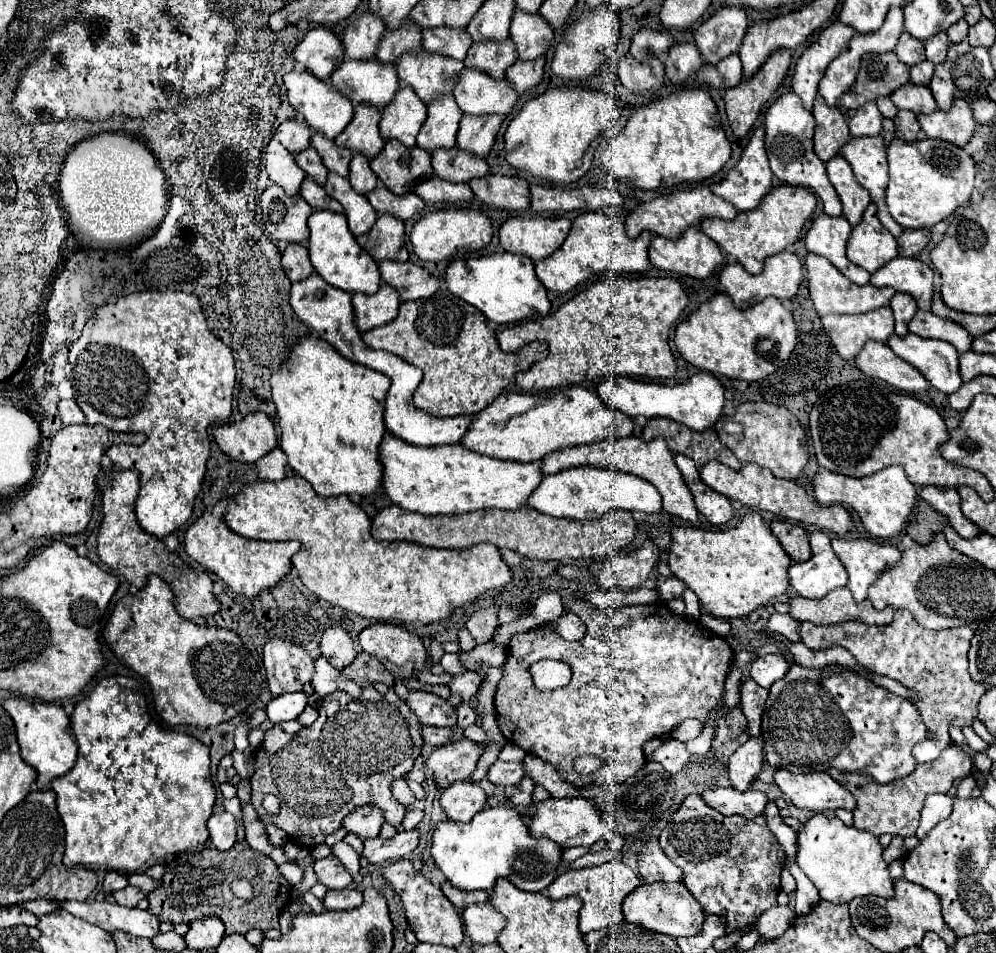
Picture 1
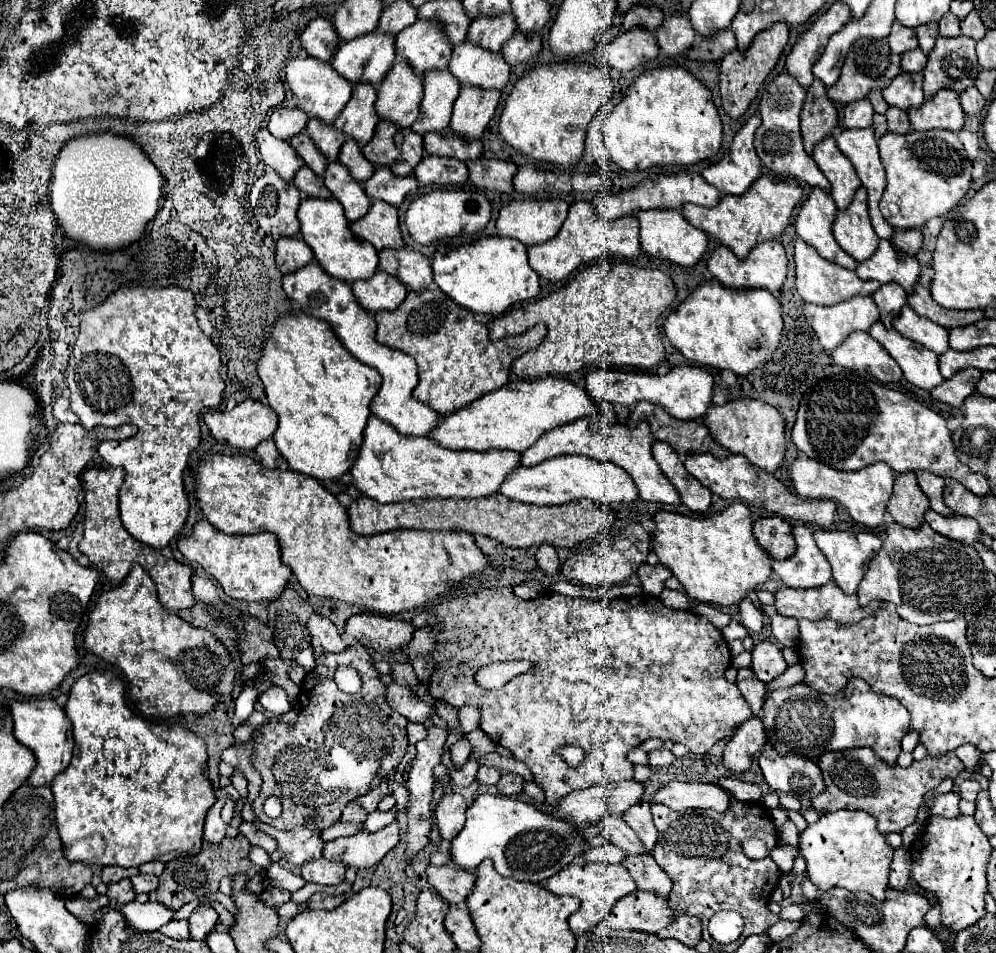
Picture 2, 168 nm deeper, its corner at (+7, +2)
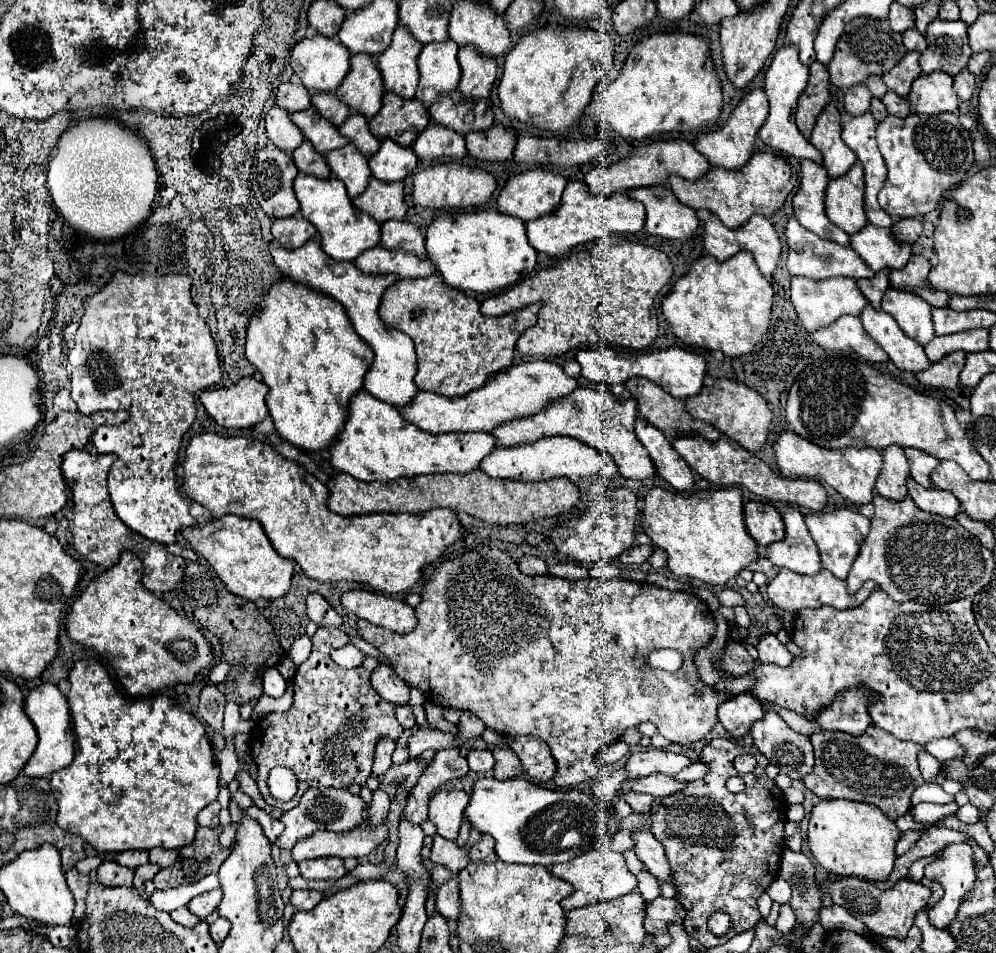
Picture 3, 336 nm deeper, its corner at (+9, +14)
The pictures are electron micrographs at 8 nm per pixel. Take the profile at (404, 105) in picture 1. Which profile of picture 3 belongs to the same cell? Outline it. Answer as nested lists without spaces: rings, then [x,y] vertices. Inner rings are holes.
[[[398,26],[392,36],[392,44],[386,48],[386,52],[382,52],[382,56],[378,56],[378,70],[382,74],[386,92],[394,92],[406,100],[414,98],[420,80],[416,66],[420,50],[422,44],[418,44],[418,40],[414,40],[406,28]]]

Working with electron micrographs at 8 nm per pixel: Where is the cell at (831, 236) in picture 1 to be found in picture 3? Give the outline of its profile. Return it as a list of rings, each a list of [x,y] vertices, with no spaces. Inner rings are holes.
[[[802,160],[802,180],[792,200],[794,216],[804,228],[818,234],[820,238],[848,246],[850,236],[826,218],[826,210],[824,210],[826,186],[828,186],[828,174],[824,166],[818,166],[810,160]]]

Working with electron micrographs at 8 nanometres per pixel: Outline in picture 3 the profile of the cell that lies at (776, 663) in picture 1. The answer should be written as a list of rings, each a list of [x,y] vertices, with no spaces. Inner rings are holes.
[[[774,634],[762,636],[760,642],[756,644],[756,648],[758,648],[758,662],[762,662],[762,664],[788,666],[792,662],[792,654],[786,650],[786,646]]]

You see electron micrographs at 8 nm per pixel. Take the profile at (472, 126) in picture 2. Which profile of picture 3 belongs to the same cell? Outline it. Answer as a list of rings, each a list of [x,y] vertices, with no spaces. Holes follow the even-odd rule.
[[[460,48],[458,62],[462,68],[458,92],[468,100],[488,100],[496,80],[496,60],[478,56],[474,48]]]

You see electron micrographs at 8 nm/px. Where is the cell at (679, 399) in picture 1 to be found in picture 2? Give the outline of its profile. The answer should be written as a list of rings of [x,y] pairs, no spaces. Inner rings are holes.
[[[676,366],[666,376],[646,374],[646,372],[628,372],[620,368],[596,368],[586,374],[586,392],[595,402],[614,402],[622,406],[632,406],[640,400],[662,406],[668,414],[680,420],[696,420],[712,404],[712,376],[700,366]]]

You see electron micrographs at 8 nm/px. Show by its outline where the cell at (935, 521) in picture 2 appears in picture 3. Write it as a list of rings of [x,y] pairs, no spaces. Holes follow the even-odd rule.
[[[908,478],[908,494],[916,502],[916,506],[924,512],[940,514],[940,516],[948,516],[948,518],[956,518],[960,512],[960,504],[950,492],[944,492],[938,488],[926,490],[912,478]]]

